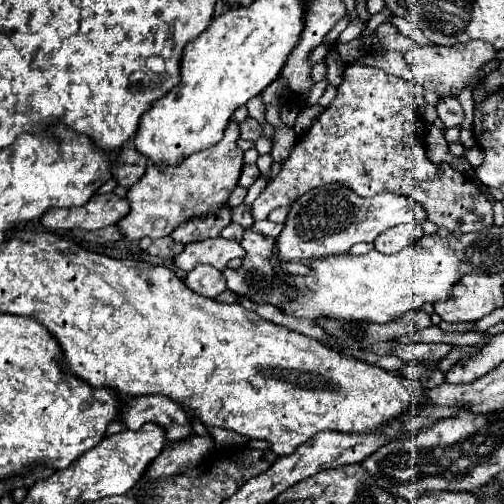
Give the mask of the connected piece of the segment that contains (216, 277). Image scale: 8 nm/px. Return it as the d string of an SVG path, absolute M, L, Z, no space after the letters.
M196 265L192 271L186 273L184 279L186 287L192 289L198 295L204 297L216 297L222 291L226 291L226 279L222 277L222 273L210 265Z

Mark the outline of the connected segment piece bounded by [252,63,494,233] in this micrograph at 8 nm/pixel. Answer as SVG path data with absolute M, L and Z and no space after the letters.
M350 63L344 71L344 79L338 85L338 95L334 101L316 117L312 127L300 135L296 141L294 149L290 151L288 159L282 163L282 171L278 173L276 179L272 179L262 195L252 203L252 215L256 221L266 219L268 213L276 207L289 207L300 196L308 191L330 185L330 183L340 183L352 189L354 193L368 197L376 195L380 191L392 191L392 193L402 193L418 201L432 223L438 227L444 227L452 233L476 233L482 229L488 229L494 225L492 219L492 203L484 199L480 189L460 171L452 169L450 165L434 165L426 157L426 149L422 145L422 139L414 137L412 125L414 125L414 93L410 89L410 83L402 77L394 77L378 67L362 65L362 63Z

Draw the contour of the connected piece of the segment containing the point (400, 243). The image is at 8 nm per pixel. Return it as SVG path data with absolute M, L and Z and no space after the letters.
M406 223L406 225L398 225L394 229L386 229L386 233L380 233L374 241L374 249L380 253L398 253L404 247L412 245L414 241L418 241L424 235L422 227L416 223Z

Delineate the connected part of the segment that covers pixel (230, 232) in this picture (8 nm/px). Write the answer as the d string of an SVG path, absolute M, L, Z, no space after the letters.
M230 223L226 229L222 229L222 237L224 239L232 239L232 241L242 241L242 231L244 227L242 225L236 225L236 223Z

